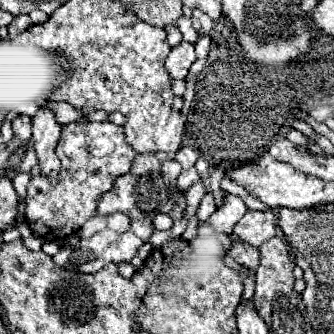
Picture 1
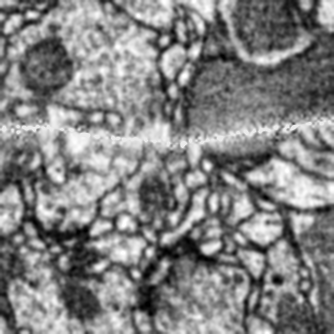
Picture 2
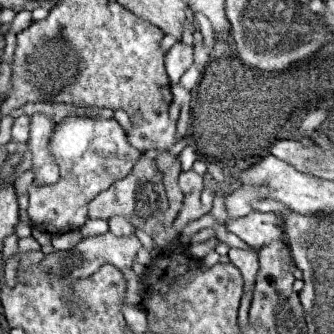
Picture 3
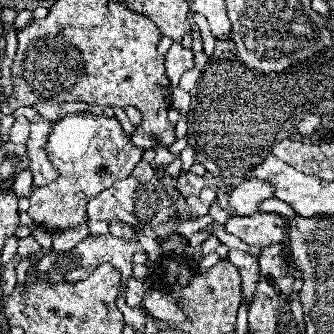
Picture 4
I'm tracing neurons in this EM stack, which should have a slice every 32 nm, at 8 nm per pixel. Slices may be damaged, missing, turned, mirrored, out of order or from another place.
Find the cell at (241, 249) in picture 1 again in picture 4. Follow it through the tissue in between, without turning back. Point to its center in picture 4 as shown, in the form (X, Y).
(246, 264)

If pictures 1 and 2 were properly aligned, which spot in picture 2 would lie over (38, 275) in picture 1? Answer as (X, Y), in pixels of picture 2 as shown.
(45, 275)

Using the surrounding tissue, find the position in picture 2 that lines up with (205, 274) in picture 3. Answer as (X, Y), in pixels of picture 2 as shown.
(212, 274)

